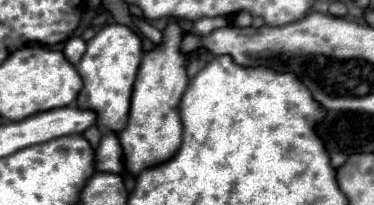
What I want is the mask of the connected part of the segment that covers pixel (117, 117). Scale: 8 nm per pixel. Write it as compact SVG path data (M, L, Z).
M122 24L104 26L88 42L84 58L76 66L78 74L84 80L84 88L80 90L76 104L84 106L84 110L96 110L96 114L100 114L100 122L96 122L100 128L106 128L116 134L124 130L128 122L132 84L134 84L142 56L144 56L144 50L142 50L140 38Z

